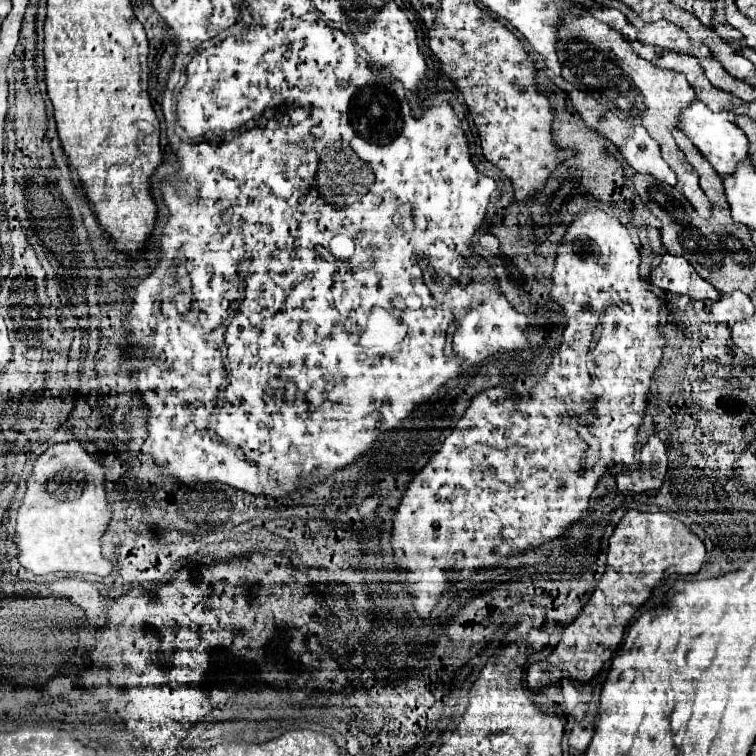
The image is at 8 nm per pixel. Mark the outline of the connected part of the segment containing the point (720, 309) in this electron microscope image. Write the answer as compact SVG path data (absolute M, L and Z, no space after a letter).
M736 291L736 293L726 293L718 301L712 301L712 313L718 323L732 325L736 321L748 319L754 313L754 307L748 299L748 295Z

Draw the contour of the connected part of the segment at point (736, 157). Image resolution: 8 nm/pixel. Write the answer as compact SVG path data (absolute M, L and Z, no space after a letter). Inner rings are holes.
M694 101L692 105L684 107L680 117L678 117L678 129L686 133L686 137L698 147L698 151L712 163L712 167L720 175L730 175L734 173L736 165L746 159L748 155L748 139L746 135L732 123L728 111L710 111L708 107L702 105L702 101Z

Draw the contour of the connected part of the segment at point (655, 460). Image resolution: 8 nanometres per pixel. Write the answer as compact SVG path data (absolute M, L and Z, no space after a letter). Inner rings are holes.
M650 435L640 449L638 469L624 469L616 473L618 491L644 493L648 489L660 489L668 467L666 445L660 437Z

